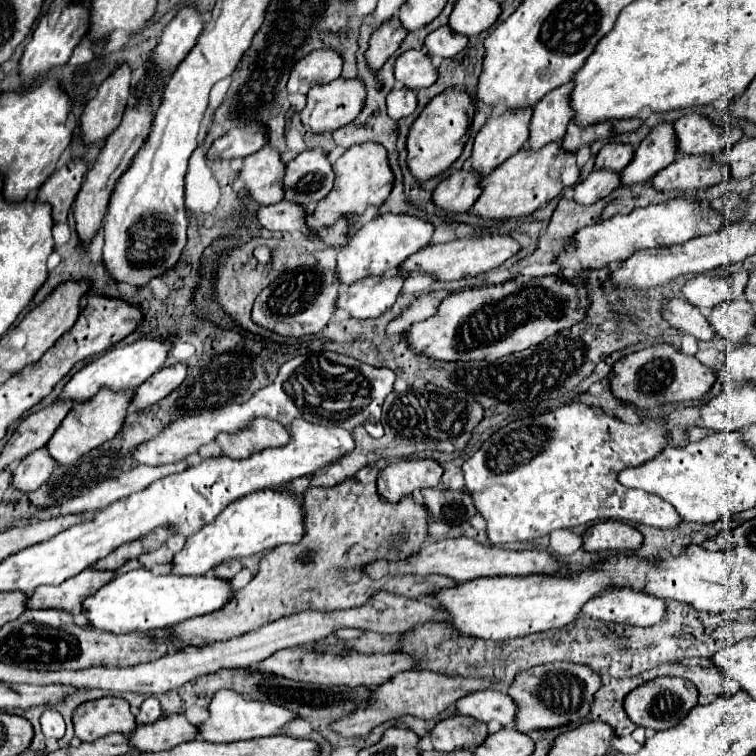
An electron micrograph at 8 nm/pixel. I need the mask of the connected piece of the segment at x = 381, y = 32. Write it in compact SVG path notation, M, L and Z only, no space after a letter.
M391 17L381 27L377 27L371 35L369 49L365 53L369 65L373 65L373 69L379 69L379 65L383 65L399 49L401 41L407 37L407 33L409 31L401 25L399 17Z

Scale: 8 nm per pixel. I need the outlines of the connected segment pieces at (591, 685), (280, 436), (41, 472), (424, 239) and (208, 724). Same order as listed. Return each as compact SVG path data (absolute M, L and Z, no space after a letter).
M565 661L535 665L533 669L519 673L507 691L507 695L517 705L515 729L521 733L529 733L535 729L551 729L577 723L589 715L593 695L599 687L601 677L587 665L565 663Z
M265 417L253 419L241 433L219 433L215 443L221 447L223 455L233 459L249 457L267 447L279 447L289 441L289 431L277 421Z
M47 447L37 449L35 453L29 453L15 469L13 473L13 487L19 491L33 491L39 485L43 485L49 475L53 473L53 469L57 467L55 459L49 455Z
M405 213L377 215L371 223L361 227L359 233L355 233L349 239L349 243L339 251L337 271L339 271L341 283L349 285L353 281L359 281L361 277L381 275L387 269L397 269L409 255L413 255L419 249L429 245L433 231L435 231L433 223L419 219L419 217L413 217L413 215L405 215Z
M221 689L213 695L213 699L209 703L207 721L197 725L197 735L209 743L233 743L233 741L241 741L241 739L257 739L257 737L277 735L281 731L281 727L291 719L295 719L293 713L289 713L289 709L281 709L281 705L245 699L235 691Z

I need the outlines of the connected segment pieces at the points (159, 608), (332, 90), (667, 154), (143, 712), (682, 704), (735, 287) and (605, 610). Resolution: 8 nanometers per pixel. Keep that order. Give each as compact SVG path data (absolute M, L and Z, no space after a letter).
M135 569L115 577L95 595L83 601L85 617L95 629L111 633L131 631L157 631L169 625L177 625L191 617L219 611L233 595L233 587L227 579L219 577L181 577L181 575L153 575L149 569Z
M335 79L325 85L315 85L309 95L307 95L307 105L299 113L301 121L305 127L309 127L313 133L325 133L325 131L335 131L339 127L349 125L365 107L365 85L361 79Z
M673 123L655 125L651 129L651 133L635 149L633 161L621 171L621 185L631 185L631 183L641 183L641 181L653 179L659 169L665 169L677 157L677 153L679 153L677 151L677 135L675 135L675 129L673 129Z
M147 697L139 709L139 715L137 715L137 723L139 725L145 725L145 723L155 723L157 719L163 717L163 711L161 711L161 705L155 697Z
M657 677L653 681L647 681L645 685L633 689L629 697L625 699L625 711L629 713L631 721L635 725L647 727L647 729L671 729L677 725L687 713L697 705L697 689L693 683L687 683L681 677Z
M737 271L729 277L697 275L681 287L681 293L691 305L705 311L717 305L717 301L733 301L741 297L745 285L747 285L747 271Z
M609 587L589 599L581 607L581 613L591 619L649 627L665 615L665 601L629 587Z

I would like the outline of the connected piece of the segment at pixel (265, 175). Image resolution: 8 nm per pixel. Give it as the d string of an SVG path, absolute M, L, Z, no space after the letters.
M267 145L261 151L245 157L239 177L241 177L247 193L259 205L279 203L283 199L285 163L281 161L277 149Z

